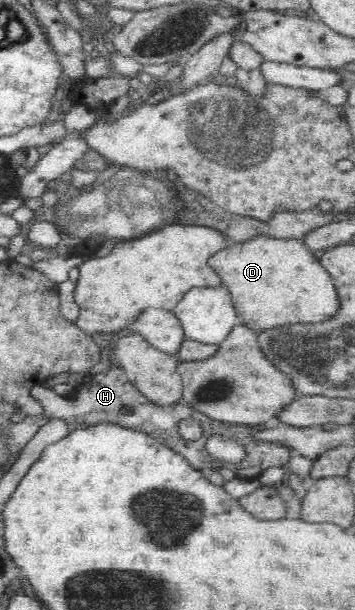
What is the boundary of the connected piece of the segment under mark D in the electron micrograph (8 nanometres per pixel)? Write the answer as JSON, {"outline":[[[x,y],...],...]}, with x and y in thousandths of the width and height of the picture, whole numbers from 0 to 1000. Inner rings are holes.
{"outline":[[[735,384],[724,390],[685,393],[679,400],[662,397],[639,407],[608,410],[580,428],[583,436],[611,448],[623,466],[651,484],[656,505],[676,526],[721,544],[763,536],[780,538],[780,534],[794,534],[797,528],[913,526],[952,503],[949,484],[927,448],[896,431],[885,413],[831,390],[811,393]]]}

